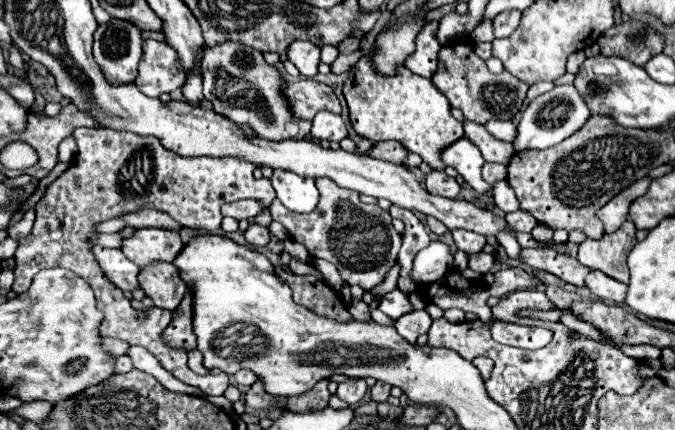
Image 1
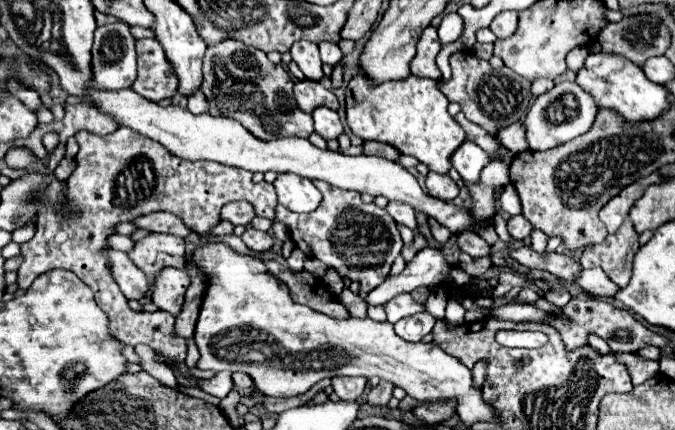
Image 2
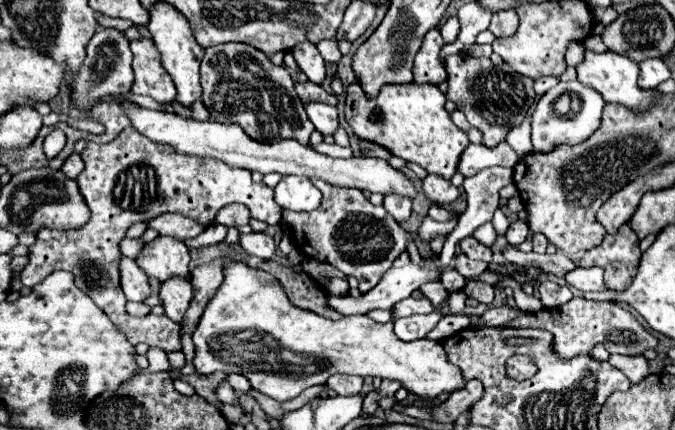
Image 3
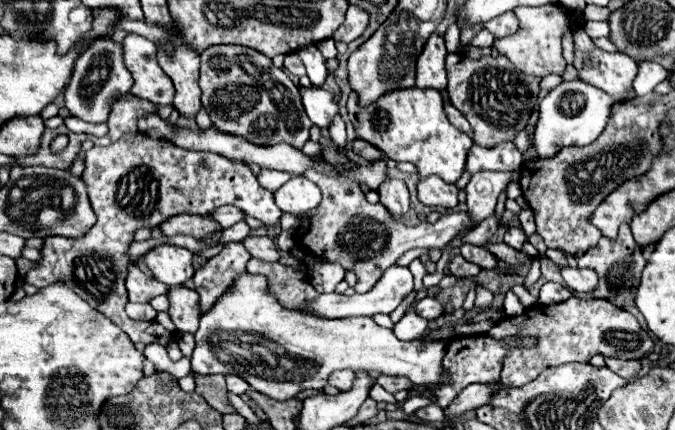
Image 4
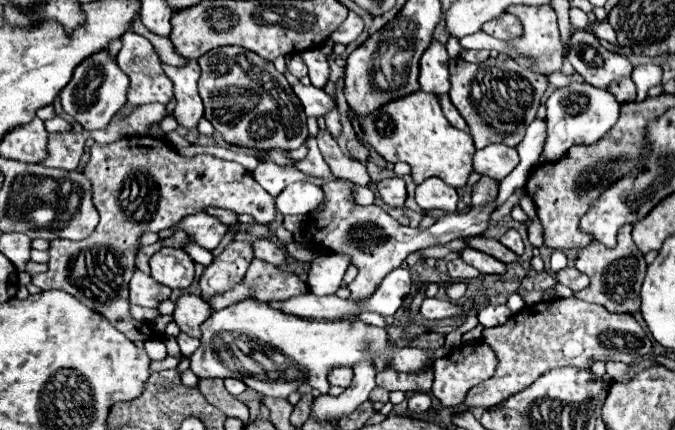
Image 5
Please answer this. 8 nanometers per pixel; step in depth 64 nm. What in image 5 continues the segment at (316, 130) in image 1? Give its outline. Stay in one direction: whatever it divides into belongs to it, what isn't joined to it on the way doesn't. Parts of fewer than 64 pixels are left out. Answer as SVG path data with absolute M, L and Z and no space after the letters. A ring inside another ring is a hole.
M296 82L296 84L292 84L292 90L294 90L294 94L300 98L306 116L320 118L320 116L324 116L330 108L334 108L334 98L332 98L330 94L326 94L324 90L320 90L320 88L304 86L304 84Z

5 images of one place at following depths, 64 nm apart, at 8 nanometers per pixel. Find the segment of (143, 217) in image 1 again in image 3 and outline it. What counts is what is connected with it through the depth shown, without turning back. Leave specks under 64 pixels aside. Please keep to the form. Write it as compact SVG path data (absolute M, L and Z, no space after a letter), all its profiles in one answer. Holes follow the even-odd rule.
M162 214L154 220L150 220L148 226L158 230L162 236L172 236L172 238L178 238L178 240L194 238L194 236L198 236L206 230L206 226L198 224L192 218L180 216L180 214Z

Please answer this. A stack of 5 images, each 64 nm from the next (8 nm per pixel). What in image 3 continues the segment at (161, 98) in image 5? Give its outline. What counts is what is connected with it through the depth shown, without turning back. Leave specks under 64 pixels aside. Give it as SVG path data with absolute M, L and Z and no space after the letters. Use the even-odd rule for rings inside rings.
M148 38L130 40L134 84L132 92L152 96L160 104L168 104L176 98L176 88L168 72L160 64L160 52Z

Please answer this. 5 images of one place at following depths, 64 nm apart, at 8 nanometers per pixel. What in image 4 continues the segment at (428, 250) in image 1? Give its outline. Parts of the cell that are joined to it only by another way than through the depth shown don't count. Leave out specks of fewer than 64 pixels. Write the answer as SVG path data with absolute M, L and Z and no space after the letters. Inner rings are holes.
M392 266L384 272L384 276L378 280L378 284L366 292L366 294L354 294L354 296L344 296L344 294L320 294L318 300L312 300L308 308L296 308L302 312L316 314L320 318L350 318L350 316L374 316L374 314L392 314L396 306L412 292L414 282L412 282L412 272L404 266Z

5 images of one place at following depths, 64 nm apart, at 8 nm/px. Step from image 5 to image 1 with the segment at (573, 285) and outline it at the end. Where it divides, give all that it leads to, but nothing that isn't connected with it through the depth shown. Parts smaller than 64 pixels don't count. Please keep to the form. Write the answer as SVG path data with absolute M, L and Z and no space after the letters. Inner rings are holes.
M592 270L588 276L586 276L586 288L598 296L600 300L610 300L614 304L622 304L624 302L624 296L626 296L626 284L618 282L618 280L612 280L610 276L606 276L604 272L600 270Z

